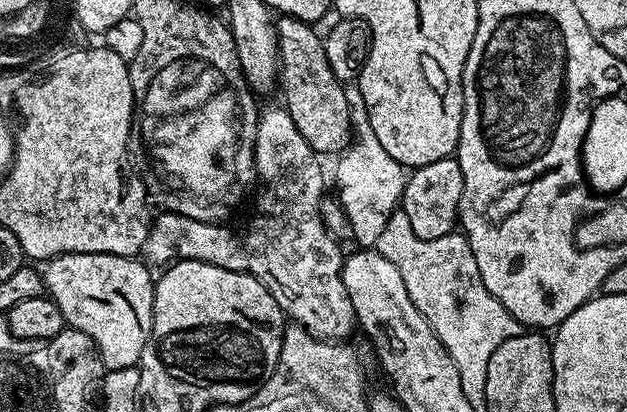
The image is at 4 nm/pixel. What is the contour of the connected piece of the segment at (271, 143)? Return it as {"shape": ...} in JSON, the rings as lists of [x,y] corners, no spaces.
{"shape":[[[264,106],[255,138],[255,174],[258,182],[263,182],[263,215],[257,216],[243,232],[223,227],[227,225],[222,222],[206,223],[172,211],[156,214],[142,258],[159,269],[178,259],[206,259],[221,265],[221,269],[248,271],[273,293],[273,301],[281,305],[292,324],[299,324],[319,340],[346,340],[346,335],[357,327],[355,310],[349,293],[345,293],[345,251],[325,229],[323,167],[319,162],[320,156],[301,137],[287,108]]]}

